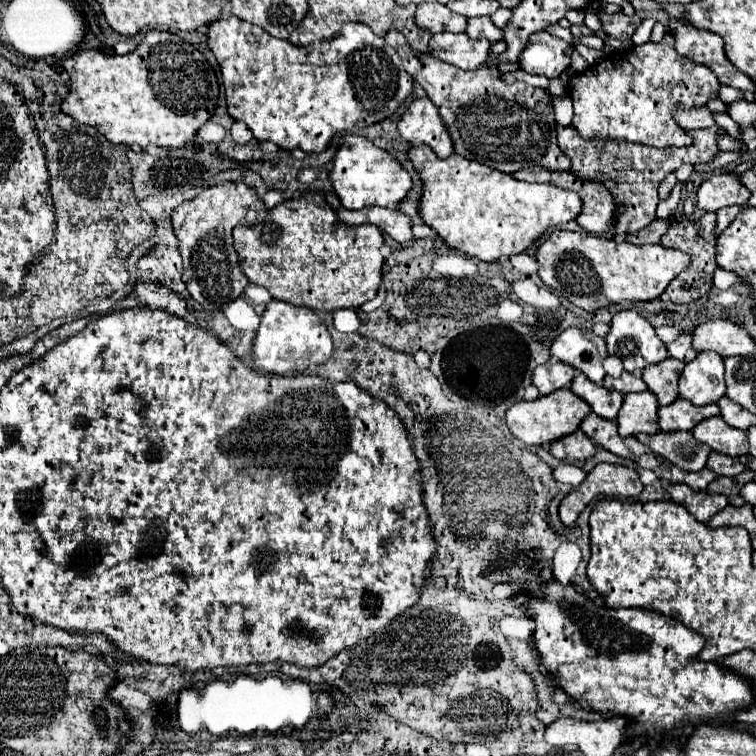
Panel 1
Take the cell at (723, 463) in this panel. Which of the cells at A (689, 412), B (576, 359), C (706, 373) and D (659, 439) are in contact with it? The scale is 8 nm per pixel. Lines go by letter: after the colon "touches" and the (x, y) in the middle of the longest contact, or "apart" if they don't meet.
A: apart
B: apart
C: apart
D: touches (707, 458)

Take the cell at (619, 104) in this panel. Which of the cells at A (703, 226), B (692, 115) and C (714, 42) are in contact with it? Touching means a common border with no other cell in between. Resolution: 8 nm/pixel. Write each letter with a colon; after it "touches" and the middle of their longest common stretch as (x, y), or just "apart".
A: apart
B: touches (683, 105)
C: touches (691, 60)

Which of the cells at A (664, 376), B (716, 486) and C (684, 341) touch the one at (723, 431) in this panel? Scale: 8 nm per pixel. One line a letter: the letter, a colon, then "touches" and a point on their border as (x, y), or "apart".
A: apart
B: apart
C: apart

